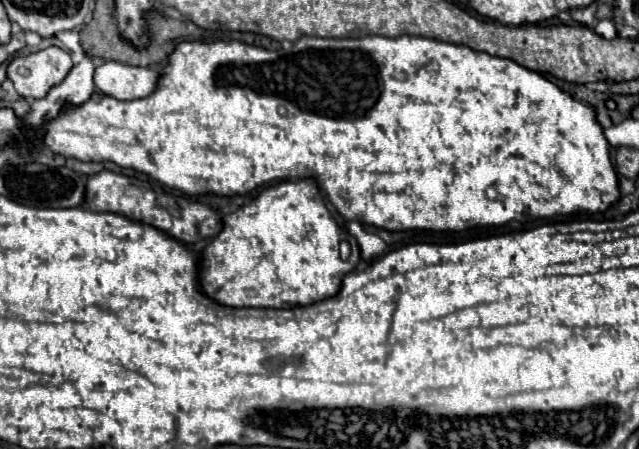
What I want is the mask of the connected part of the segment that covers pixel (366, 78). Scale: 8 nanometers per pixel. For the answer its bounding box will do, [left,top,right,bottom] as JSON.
[43,36,621,232]

